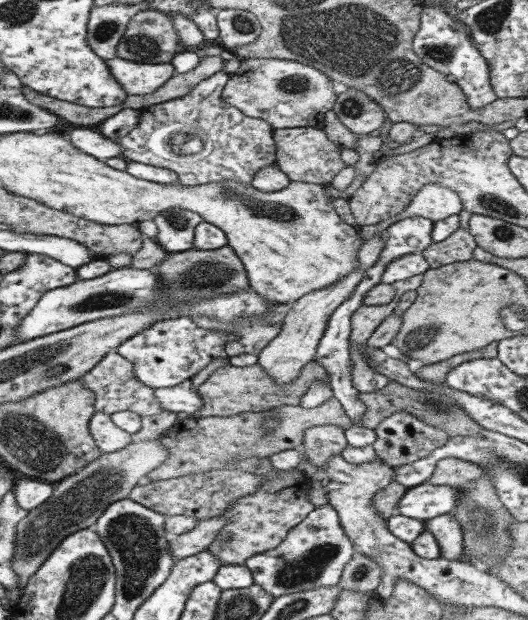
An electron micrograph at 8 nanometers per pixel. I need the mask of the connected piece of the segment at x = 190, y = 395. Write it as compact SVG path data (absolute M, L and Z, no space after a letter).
M191 379L176 386L155 388L154 396L163 406L164 411L195 416L203 406L197 387L192 385Z

